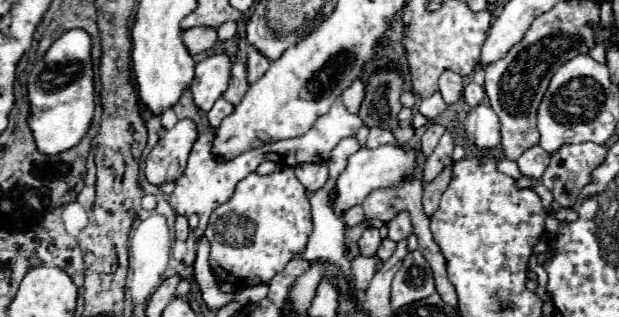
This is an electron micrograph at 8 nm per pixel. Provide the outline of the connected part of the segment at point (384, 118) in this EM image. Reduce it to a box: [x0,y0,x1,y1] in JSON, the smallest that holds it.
[359,71,413,145]

